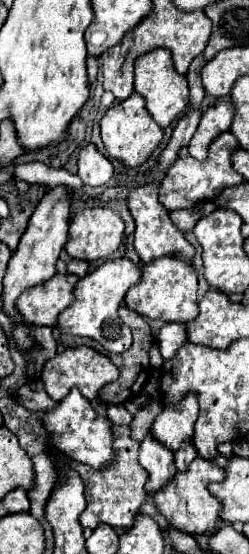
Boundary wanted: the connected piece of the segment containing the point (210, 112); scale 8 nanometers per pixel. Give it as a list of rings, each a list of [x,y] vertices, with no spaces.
[[[219,101],[213,107],[209,107],[195,131],[195,135],[189,141],[189,153],[191,157],[203,161],[207,157],[207,145],[223,131],[229,131],[231,121],[233,121],[233,105],[231,101]]]

